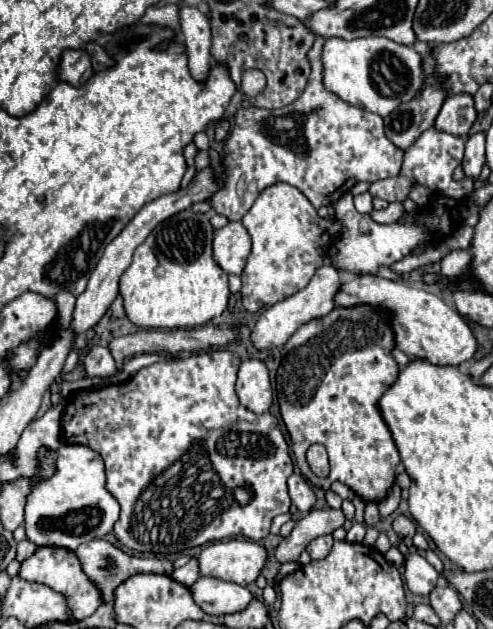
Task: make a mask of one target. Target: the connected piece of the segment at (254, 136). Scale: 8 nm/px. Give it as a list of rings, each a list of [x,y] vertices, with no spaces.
[[[316,37],[314,45],[308,51],[308,61],[312,65],[312,73],[308,77],[304,93],[290,105],[280,109],[258,109],[258,107],[242,107],[234,115],[234,127],[224,141],[224,163],[228,165],[226,183],[210,197],[210,205],[218,215],[224,215],[228,221],[240,221],[256,197],[274,183],[288,183],[304,193],[304,197],[320,209],[322,205],[334,205],[342,195],[346,195],[360,181],[378,181],[392,175],[398,175],[404,151],[392,147],[388,139],[384,139],[384,123],[380,115],[372,115],[360,107],[354,107],[342,101],[336,93],[328,91],[322,81],[322,47],[324,37]]]

